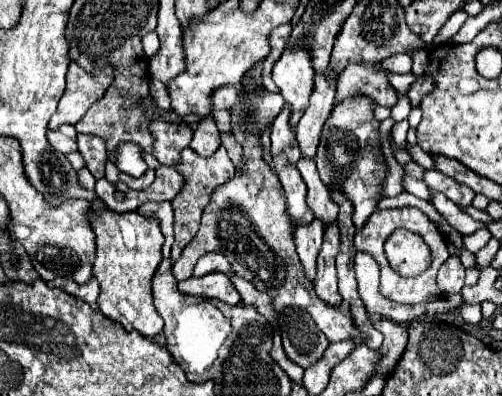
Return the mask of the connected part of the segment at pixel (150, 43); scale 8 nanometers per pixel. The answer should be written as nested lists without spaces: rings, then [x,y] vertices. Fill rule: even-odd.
[[[154,31],[146,33],[146,35],[142,37],[142,45],[144,45],[144,53],[146,53],[148,57],[152,57],[152,55],[158,51],[158,35],[156,35]]]

